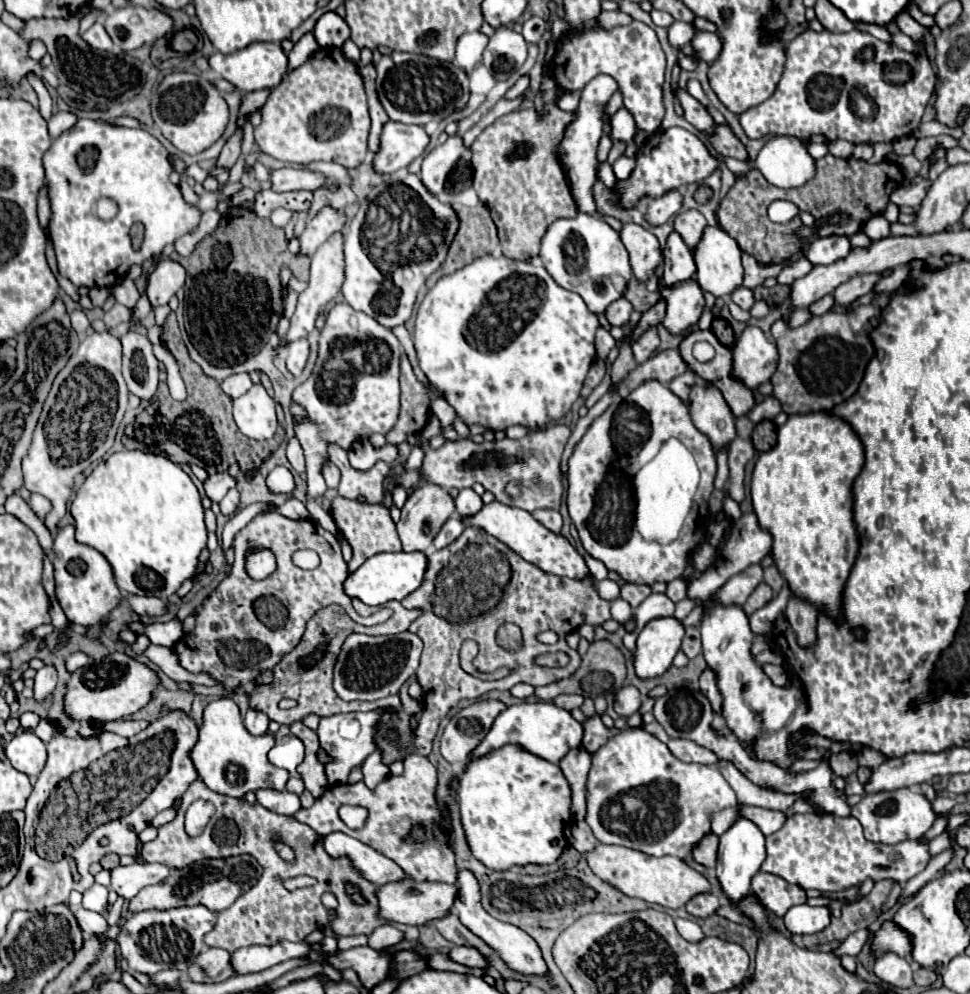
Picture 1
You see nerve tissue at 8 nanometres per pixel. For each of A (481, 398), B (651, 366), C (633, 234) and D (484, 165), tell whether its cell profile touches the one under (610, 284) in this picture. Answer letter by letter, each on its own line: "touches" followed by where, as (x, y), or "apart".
A: touches (568, 290)
B: apart
C: touches (627, 252)
D: touches (547, 228)

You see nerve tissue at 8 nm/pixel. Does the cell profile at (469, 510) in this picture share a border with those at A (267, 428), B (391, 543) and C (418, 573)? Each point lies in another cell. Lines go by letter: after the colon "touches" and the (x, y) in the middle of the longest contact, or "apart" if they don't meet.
A: apart
B: apart
C: apart

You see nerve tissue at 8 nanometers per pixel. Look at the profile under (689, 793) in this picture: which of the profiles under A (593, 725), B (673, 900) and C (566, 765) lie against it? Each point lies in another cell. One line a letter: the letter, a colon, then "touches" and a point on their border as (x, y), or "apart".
A: touches (603, 744)
B: touches (641, 851)
C: touches (585, 787)

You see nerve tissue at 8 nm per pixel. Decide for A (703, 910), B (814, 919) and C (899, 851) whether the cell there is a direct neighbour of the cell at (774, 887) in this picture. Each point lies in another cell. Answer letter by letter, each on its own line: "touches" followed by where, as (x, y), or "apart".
A: apart
B: touches (791, 906)
C: touches (784, 879)

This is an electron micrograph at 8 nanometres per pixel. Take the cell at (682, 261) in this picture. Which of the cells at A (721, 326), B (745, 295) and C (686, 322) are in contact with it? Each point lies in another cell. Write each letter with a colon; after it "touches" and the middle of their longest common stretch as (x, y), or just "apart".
A: apart
B: apart
C: touches (677, 283)

